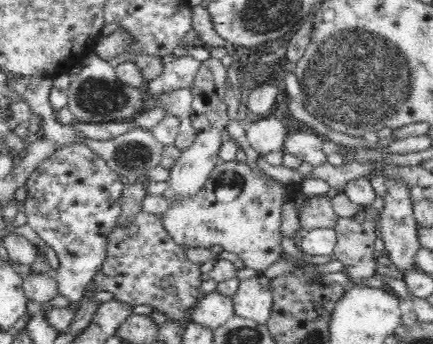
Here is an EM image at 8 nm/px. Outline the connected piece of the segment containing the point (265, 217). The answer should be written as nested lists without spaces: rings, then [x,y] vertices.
[[[220,161],[214,167],[212,175],[208,177],[204,188],[201,188],[196,196],[182,198],[182,196],[175,195],[170,199],[171,205],[168,211],[163,213],[161,218],[171,238],[185,249],[222,245],[224,250],[237,253],[245,267],[251,267],[259,273],[263,273],[270,265],[274,265],[280,258],[280,254],[283,253],[280,225],[282,225],[282,208],[289,199],[288,189],[291,189],[291,194],[296,194],[291,186],[283,185],[272,176],[266,178],[254,173],[247,162]]]

